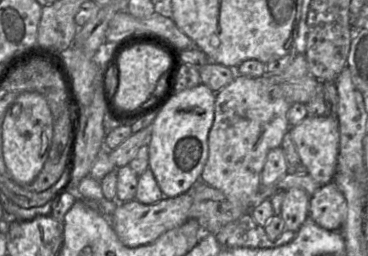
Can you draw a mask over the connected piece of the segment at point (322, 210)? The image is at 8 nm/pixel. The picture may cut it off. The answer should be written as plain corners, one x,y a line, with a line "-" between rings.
333,180
321,186
310,197
309,217
324,229
339,231
346,213
345,196

